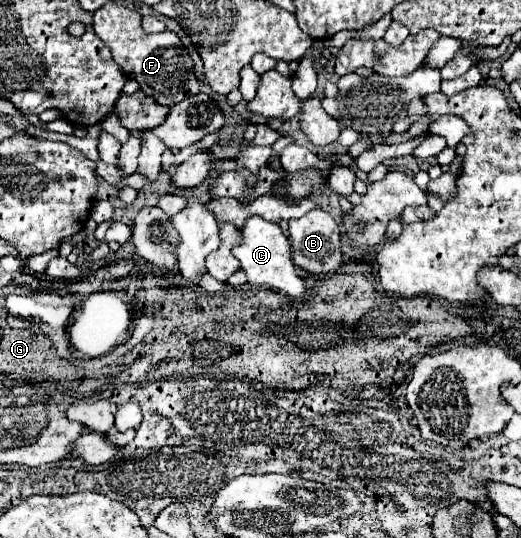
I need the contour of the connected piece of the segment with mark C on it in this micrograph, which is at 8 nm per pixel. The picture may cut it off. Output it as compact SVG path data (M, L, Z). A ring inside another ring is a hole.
M255 215L255 217L249 217L245 221L241 235L243 235L243 243L233 249L233 255L241 261L241 267L247 273L247 279L251 285L271 289L271 291L283 291L295 299L301 299L307 293L305 279L301 277L297 265L293 263L291 243L283 235L279 225L269 223L269 221Z

